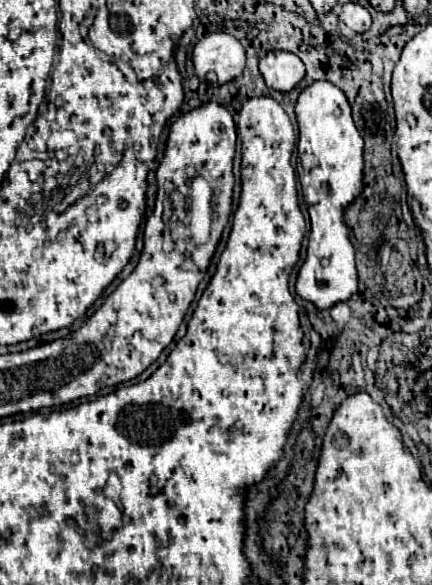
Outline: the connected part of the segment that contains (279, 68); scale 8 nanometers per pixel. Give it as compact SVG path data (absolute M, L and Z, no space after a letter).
M269 51L259 61L259 69L267 87L275 91L291 91L305 77L303 61L287 51Z

